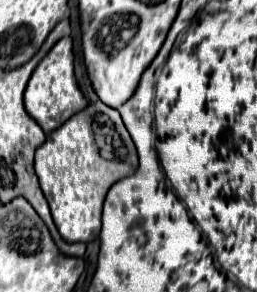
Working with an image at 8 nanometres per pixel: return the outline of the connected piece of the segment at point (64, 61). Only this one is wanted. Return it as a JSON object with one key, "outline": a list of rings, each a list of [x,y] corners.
{"outline":[[[64,37],[44,55],[44,59],[38,63],[38,67],[34,69],[34,73],[32,73],[32,77],[26,85],[24,109],[42,127],[44,133],[50,133],[50,131],[58,129],[62,123],[66,123],[72,115],[76,115],[78,111],[82,111],[88,105],[84,95],[78,89],[76,79],[74,79],[72,61],[74,61],[74,57],[72,57],[72,39]]]}

